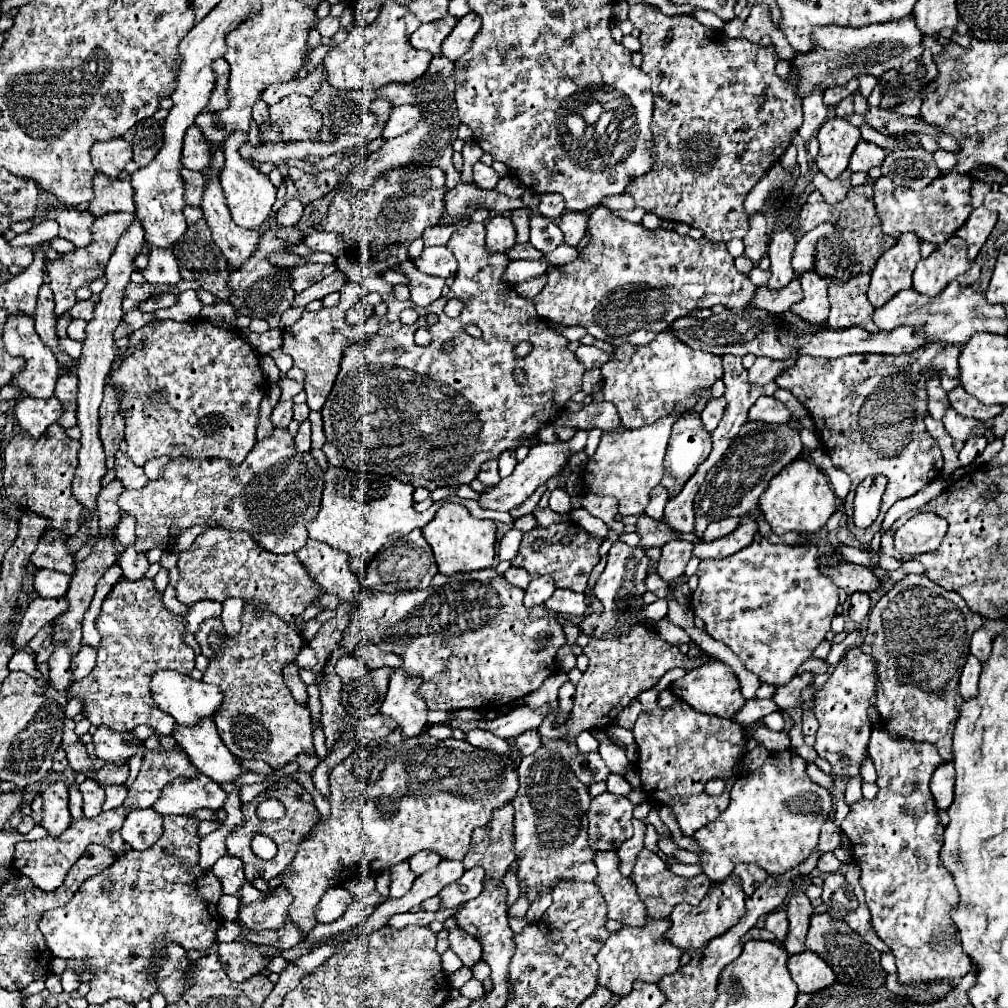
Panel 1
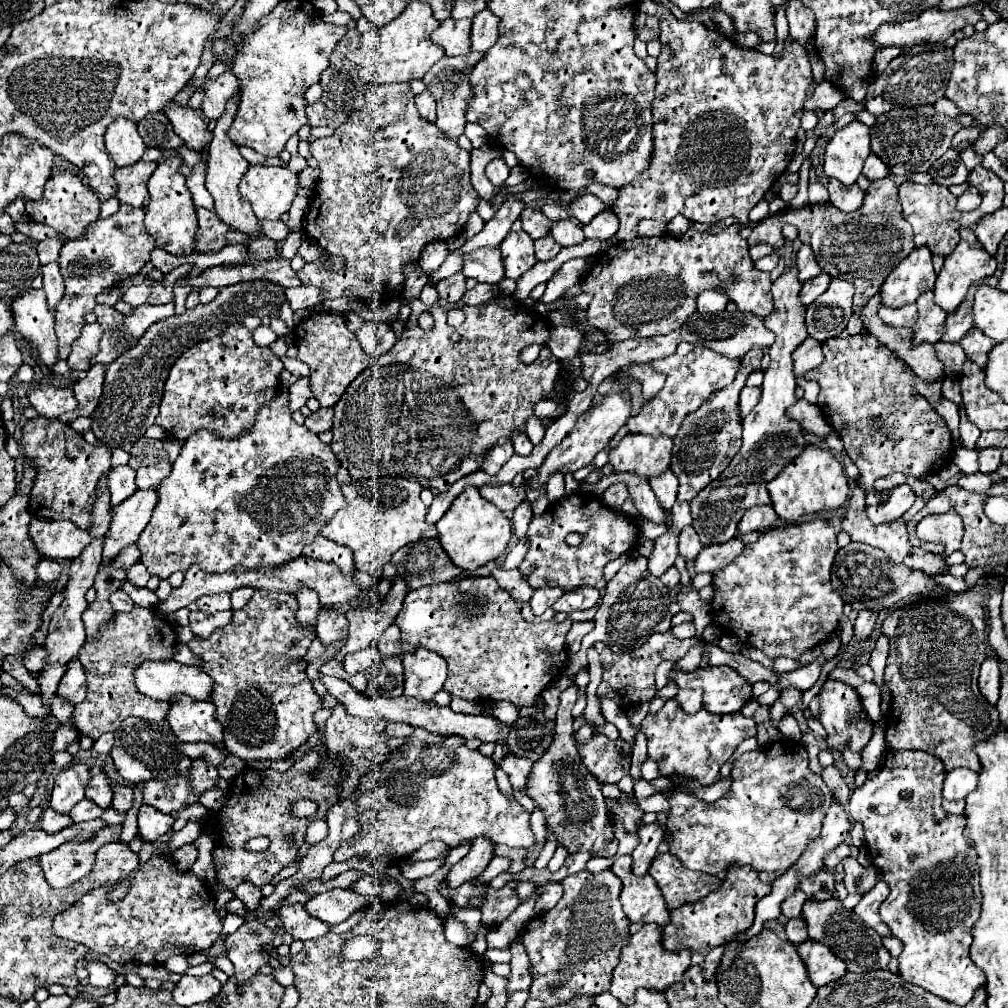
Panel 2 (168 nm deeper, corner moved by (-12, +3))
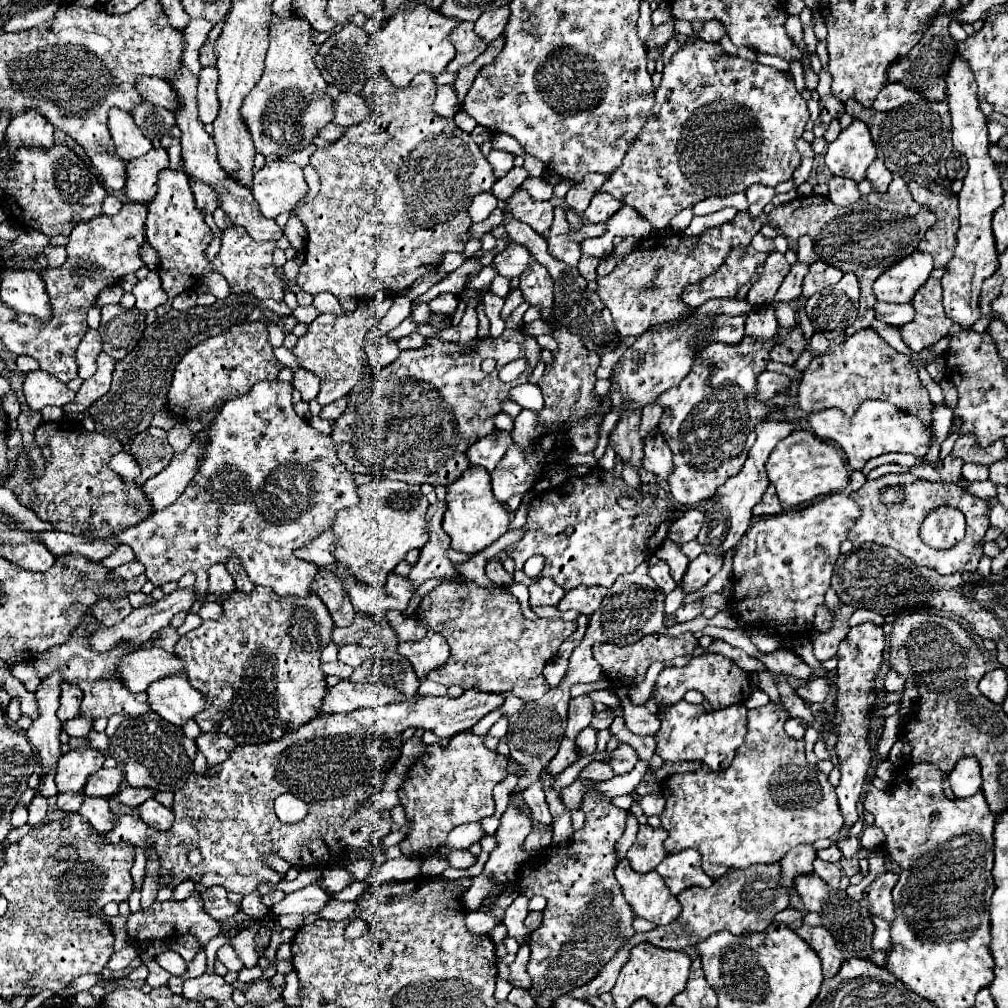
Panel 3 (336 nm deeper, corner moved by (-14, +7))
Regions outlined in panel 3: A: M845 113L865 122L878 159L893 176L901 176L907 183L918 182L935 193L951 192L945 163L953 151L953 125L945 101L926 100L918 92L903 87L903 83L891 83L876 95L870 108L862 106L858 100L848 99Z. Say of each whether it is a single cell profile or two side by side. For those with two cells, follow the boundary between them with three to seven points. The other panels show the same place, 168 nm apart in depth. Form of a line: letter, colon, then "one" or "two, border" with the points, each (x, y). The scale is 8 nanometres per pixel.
A: two, border (923, 99), (905, 101), (885, 111), (873, 109), (871, 106)

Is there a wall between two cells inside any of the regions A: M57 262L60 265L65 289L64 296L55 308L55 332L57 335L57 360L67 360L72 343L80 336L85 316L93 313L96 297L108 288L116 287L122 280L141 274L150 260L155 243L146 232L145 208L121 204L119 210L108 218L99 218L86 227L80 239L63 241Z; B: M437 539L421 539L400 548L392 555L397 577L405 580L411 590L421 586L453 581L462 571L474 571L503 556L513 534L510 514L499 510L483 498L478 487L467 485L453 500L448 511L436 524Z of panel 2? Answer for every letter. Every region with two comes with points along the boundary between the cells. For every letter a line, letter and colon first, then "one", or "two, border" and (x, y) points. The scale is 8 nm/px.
A: one
B: two, border (437, 538), (448, 558), (461, 571)

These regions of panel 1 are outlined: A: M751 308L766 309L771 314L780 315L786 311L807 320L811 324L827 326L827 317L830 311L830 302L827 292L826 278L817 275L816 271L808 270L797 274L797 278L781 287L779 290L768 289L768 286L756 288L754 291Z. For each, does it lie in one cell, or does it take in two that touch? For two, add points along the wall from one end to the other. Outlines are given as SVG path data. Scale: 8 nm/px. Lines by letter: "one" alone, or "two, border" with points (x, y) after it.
A: two, border (796, 278), (799, 280), (802, 295), (801, 299), (795, 302), (789, 310)

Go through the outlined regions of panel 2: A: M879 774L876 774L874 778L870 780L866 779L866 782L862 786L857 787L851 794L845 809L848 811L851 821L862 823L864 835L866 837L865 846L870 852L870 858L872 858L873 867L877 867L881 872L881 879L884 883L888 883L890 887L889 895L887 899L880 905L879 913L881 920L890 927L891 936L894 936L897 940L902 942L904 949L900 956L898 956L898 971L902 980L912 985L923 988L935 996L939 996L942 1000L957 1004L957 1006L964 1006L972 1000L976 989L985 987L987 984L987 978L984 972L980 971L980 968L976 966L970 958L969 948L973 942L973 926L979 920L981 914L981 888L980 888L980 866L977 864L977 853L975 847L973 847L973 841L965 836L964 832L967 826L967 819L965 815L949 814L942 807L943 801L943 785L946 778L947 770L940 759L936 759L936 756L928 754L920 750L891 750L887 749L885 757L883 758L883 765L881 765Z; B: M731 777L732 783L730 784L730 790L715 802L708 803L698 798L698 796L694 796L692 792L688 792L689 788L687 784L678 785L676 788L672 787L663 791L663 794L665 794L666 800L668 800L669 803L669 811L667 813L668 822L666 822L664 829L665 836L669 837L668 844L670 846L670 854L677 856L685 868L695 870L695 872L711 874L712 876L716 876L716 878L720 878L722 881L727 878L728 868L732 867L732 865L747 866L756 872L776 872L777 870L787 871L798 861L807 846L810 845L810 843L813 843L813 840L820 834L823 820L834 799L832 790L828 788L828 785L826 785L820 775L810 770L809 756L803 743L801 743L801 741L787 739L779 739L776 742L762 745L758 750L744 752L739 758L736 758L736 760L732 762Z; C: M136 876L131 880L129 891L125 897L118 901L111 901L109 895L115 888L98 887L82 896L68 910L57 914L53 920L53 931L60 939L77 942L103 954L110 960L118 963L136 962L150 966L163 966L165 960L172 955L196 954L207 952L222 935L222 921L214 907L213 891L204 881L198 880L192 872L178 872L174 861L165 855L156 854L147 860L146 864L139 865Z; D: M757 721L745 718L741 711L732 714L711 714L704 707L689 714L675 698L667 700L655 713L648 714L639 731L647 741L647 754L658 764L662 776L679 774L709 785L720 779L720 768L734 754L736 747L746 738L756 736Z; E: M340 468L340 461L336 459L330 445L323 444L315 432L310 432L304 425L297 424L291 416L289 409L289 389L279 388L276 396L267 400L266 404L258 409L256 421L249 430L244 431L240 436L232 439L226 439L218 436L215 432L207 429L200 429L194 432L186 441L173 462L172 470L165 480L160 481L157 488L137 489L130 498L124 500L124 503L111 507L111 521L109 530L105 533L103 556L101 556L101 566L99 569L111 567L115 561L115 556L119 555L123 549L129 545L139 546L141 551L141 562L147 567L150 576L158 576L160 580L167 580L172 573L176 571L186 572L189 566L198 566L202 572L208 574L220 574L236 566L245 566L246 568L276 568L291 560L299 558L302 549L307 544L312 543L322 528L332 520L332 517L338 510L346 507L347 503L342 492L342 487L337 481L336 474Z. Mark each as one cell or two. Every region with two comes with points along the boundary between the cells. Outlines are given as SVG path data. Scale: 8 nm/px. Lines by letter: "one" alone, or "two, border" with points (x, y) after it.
A: one
B: one
C: one
D: one
E: two, border (157, 488), (156, 504), (151, 513), (151, 518), (139, 534), (135, 544)

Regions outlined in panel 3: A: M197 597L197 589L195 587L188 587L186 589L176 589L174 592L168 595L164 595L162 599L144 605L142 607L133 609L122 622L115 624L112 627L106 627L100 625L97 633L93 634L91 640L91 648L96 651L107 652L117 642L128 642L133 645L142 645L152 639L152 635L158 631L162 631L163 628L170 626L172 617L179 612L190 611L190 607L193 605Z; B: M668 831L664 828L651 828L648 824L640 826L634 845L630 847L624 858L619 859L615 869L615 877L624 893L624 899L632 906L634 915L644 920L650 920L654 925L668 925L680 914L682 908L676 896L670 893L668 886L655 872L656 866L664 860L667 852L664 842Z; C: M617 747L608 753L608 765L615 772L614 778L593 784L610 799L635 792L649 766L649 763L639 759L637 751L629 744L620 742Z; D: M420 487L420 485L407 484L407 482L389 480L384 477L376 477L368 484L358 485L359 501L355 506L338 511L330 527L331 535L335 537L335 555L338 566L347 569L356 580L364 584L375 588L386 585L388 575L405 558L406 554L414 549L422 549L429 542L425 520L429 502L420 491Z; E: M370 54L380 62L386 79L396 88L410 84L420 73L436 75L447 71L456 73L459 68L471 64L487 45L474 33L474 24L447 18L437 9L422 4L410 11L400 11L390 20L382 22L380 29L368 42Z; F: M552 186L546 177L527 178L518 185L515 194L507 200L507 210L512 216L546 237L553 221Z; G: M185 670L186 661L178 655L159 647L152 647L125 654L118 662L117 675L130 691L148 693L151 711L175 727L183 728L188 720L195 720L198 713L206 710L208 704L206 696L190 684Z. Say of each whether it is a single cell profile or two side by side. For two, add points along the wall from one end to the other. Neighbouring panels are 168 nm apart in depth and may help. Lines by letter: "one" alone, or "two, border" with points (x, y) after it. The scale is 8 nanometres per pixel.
A: one
B: two, border (625, 856), (630, 866), (639, 873), (644, 873), (651, 869), (654, 870)
C: two, border (639, 759), (632, 769), (615, 775)
D: one
E: two, border (459, 22), (447, 36), (454, 48), (454, 55), (445, 65), (445, 70)
F: two, border (515, 192), (523, 190), (534, 199), (549, 201)
G: two, border (184, 673), (165, 675), (160, 679), (156, 679), (144, 690)

